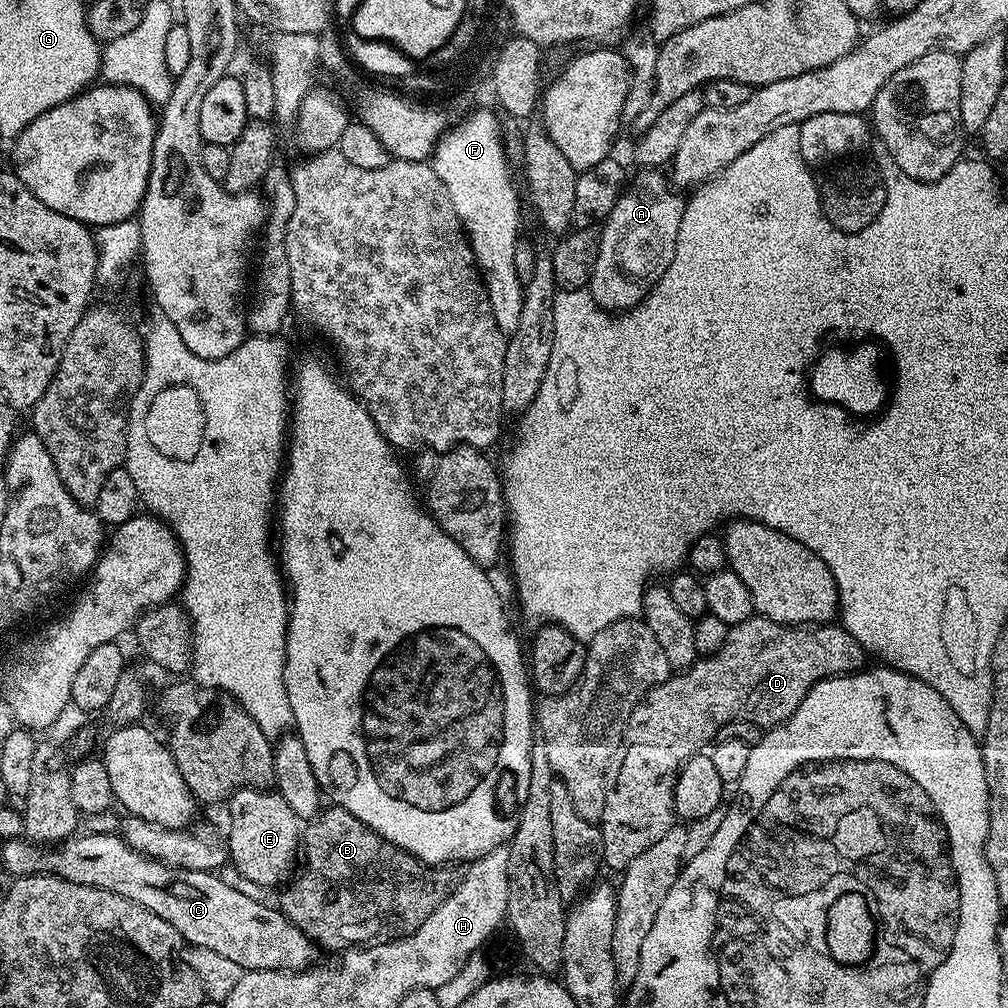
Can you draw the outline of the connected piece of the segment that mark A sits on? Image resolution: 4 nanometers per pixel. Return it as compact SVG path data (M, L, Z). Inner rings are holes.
M640 170L636 181L629 183L624 193L618 198L614 210L604 219L600 228L600 249L598 262L594 262L594 274L590 291L592 300L605 310L627 310L641 304L648 296L649 290L662 278L666 266L674 258L678 230L682 226L682 214L686 203L679 191L673 190L667 175L660 170Z

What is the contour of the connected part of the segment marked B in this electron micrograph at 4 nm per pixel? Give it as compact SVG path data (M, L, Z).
M335 806L325 807L307 821L302 832L302 864L303 860L300 877L287 885L289 888L281 894L278 908L321 949L344 950L349 946L368 946L375 940L383 942L409 936L446 902L458 883L458 876L452 873L451 867L423 864L418 857L386 842L373 828L358 822L350 810Z

